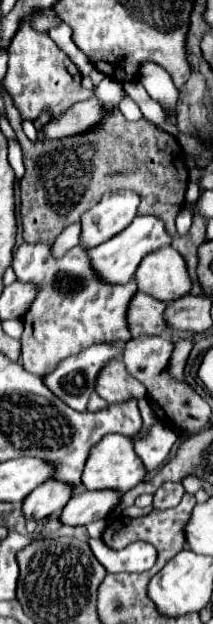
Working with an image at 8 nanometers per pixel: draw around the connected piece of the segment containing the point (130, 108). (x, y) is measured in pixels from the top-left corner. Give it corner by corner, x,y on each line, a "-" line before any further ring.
125,96
125,98
123,98
123,102
119,104
119,110
121,110
121,112
125,112
123,116
125,116
129,122
139,122
139,120
143,120
143,114
141,114
139,106
137,106
129,96

